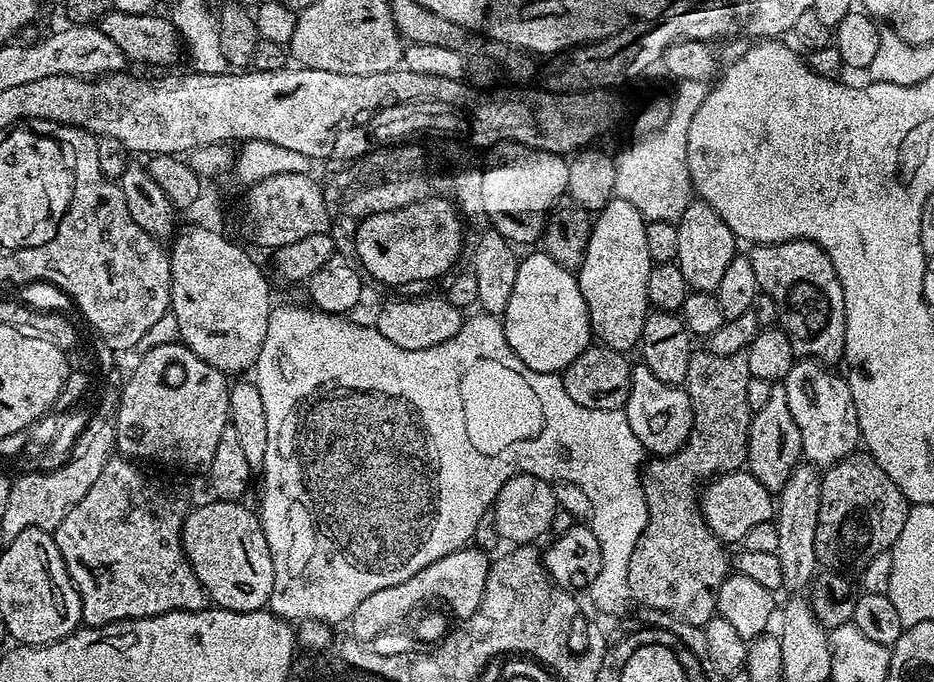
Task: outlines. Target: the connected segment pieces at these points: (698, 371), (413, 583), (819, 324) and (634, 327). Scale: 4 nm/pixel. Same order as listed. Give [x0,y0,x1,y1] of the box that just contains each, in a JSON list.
[[630,351,753,626],[350,546,490,642],[747,239,846,366],[578,199,652,354]]

